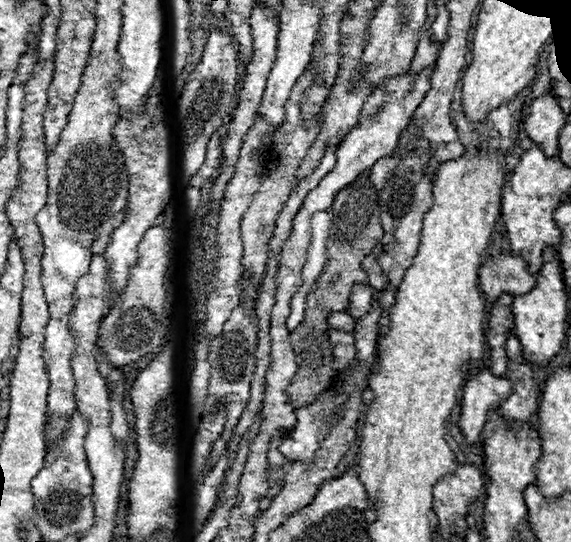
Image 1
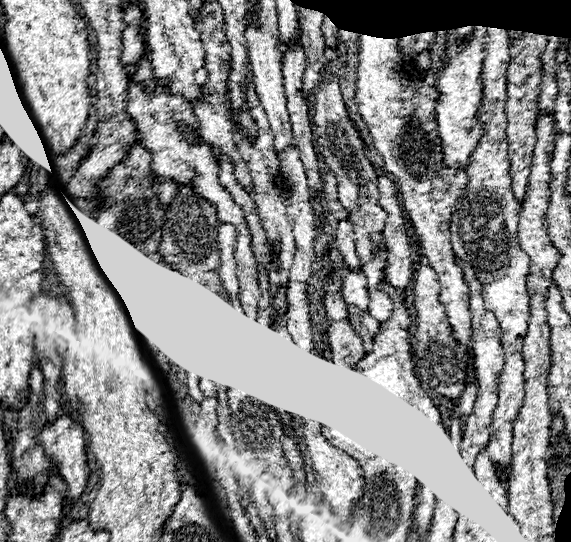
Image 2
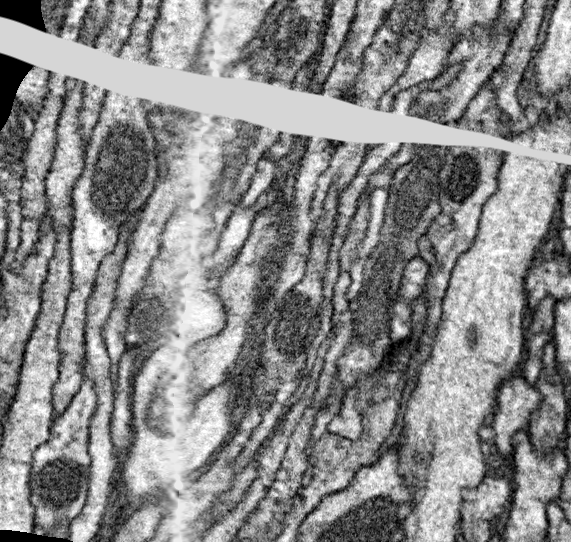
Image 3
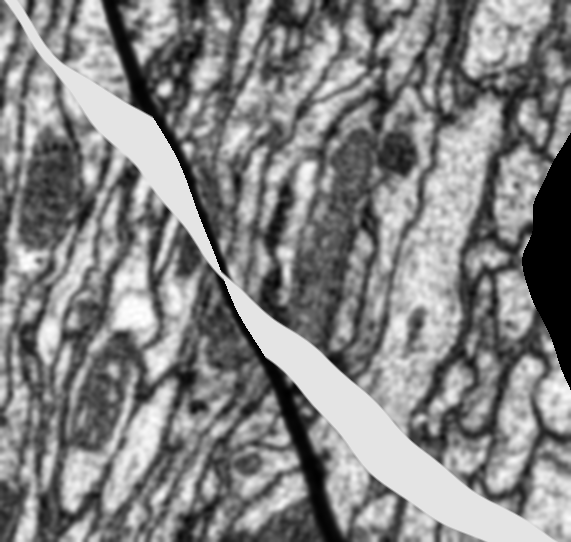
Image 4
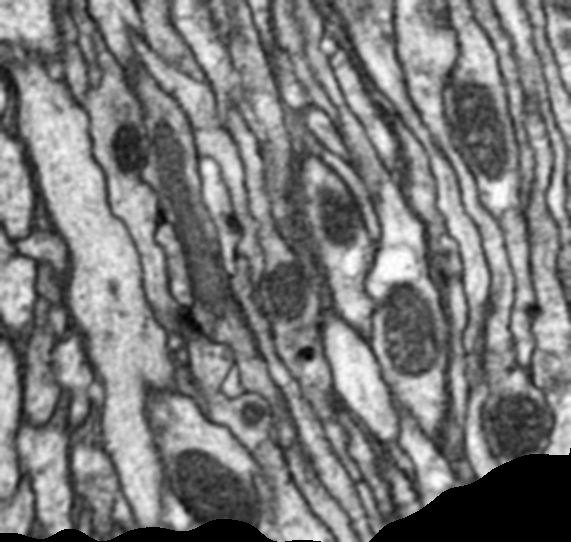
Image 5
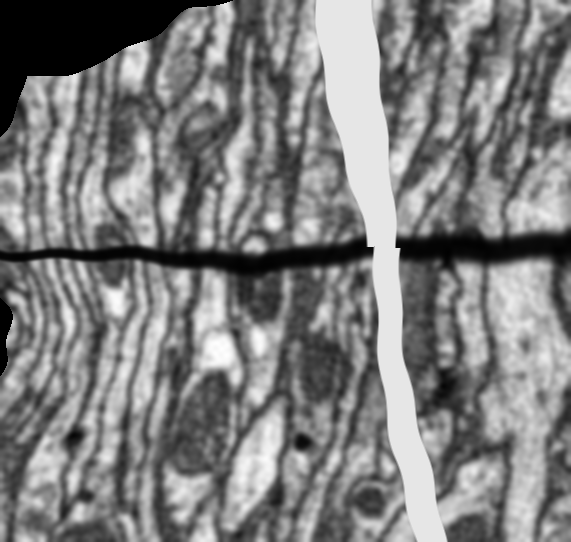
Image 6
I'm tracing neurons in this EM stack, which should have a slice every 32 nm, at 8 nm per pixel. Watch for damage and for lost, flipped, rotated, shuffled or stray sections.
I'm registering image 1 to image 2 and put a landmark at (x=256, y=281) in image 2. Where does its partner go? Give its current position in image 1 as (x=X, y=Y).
(x=281, y=265)

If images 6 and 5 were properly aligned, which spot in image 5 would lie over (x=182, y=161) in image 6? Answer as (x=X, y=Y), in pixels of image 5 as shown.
(x=362, y=24)

